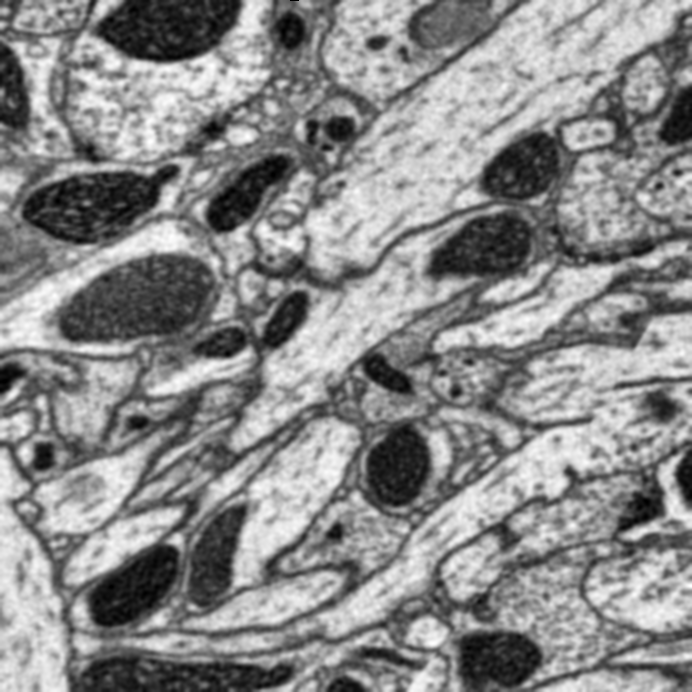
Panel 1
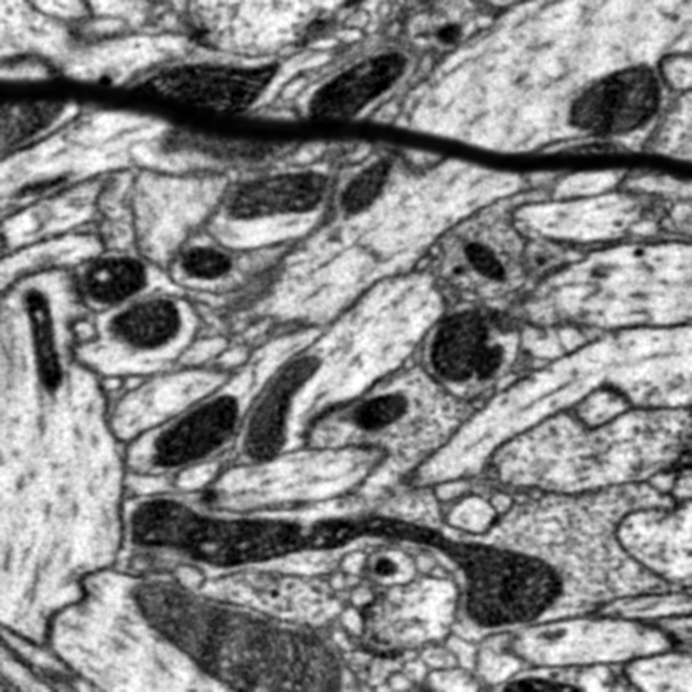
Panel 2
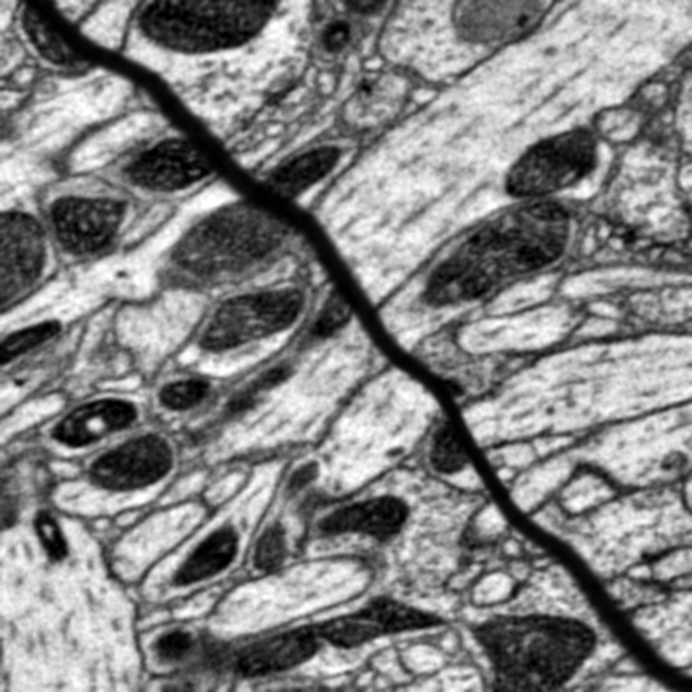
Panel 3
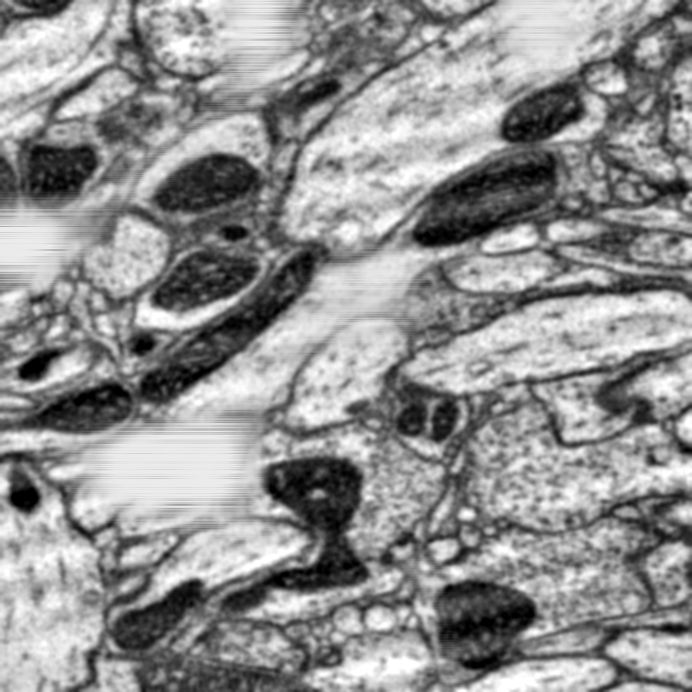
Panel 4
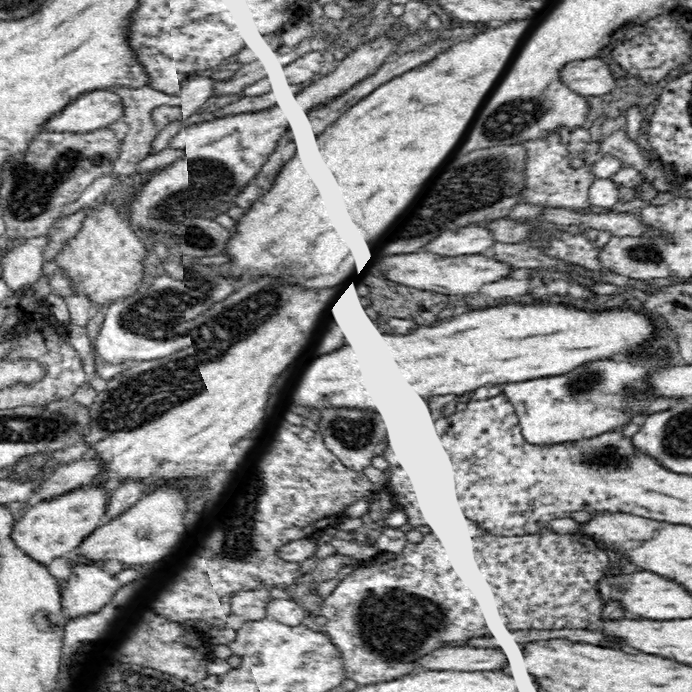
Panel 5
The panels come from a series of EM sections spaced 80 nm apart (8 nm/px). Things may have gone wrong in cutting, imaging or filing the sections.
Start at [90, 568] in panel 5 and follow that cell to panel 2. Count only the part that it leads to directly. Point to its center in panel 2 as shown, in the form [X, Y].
[196, 478]

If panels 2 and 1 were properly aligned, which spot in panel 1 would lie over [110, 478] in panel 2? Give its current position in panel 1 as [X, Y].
[61, 639]

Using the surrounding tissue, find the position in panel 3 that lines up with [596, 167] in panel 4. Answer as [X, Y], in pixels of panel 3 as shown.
[598, 219]

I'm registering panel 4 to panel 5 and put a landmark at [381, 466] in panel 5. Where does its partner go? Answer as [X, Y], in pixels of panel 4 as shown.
[456, 457]

